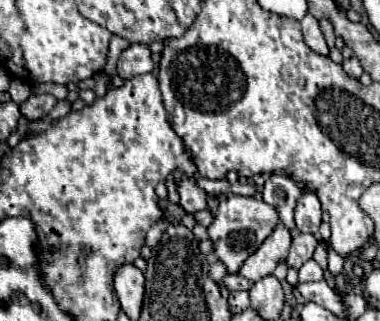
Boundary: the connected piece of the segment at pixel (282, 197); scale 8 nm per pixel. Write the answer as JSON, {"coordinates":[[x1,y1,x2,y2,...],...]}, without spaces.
{"coordinates":[[274,173,266,183,264,183,264,201,272,207,276,207,280,221,286,227,294,227,294,207,298,197,302,195,302,189,286,175]]}

